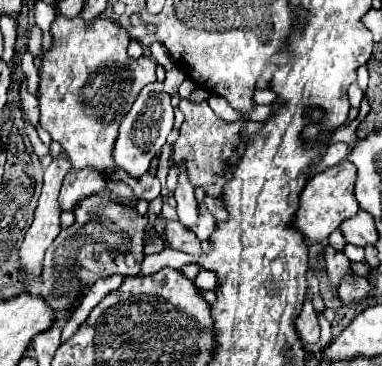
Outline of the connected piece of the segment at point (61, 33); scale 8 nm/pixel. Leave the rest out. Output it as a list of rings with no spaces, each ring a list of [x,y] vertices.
[[[57,17],[51,23],[51,37],[51,47],[43,49],[43,31],[39,25],[33,25],[27,41],[29,53],[41,57],[37,89],[41,127],[63,147],[71,169],[93,167],[105,177],[105,183],[111,185],[115,197],[135,201],[131,187],[115,179],[117,165],[113,161],[113,147],[119,135],[119,121],[123,121],[127,109],[131,109],[131,101],[135,101],[145,85],[155,81],[155,63],[147,55],[139,59],[129,57],[127,45],[131,39],[119,25],[105,17],[95,17],[93,25],[83,25],[79,17]]]

